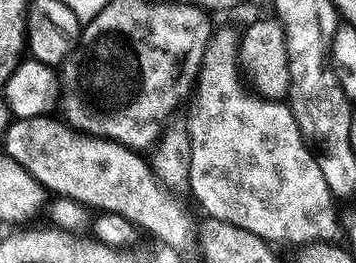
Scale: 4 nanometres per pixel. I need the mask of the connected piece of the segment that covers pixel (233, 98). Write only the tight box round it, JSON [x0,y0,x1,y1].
[187,27,336,246]

